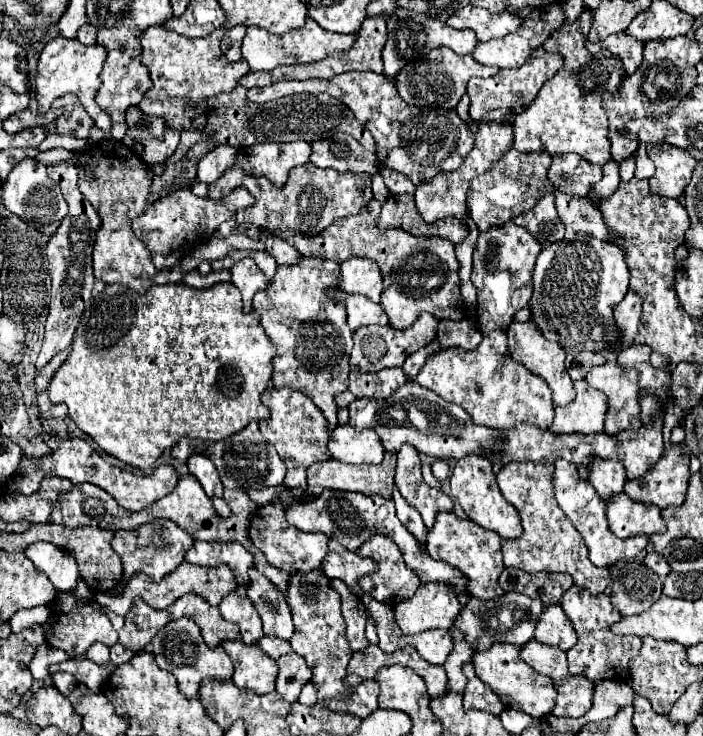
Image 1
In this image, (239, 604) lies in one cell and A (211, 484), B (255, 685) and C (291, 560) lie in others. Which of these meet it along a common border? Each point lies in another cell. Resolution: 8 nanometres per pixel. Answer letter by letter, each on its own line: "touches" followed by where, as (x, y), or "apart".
A: apart
B: touches (247, 644)
C: apart

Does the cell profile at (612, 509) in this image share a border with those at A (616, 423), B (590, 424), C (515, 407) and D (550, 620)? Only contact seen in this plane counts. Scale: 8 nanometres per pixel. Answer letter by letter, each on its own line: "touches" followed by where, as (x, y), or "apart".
A: apart
B: apart
C: apart
D: apart

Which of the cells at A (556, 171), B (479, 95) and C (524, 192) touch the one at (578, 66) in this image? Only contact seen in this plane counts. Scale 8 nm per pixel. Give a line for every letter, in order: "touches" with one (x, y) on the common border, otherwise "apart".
A: touches (580, 155)
B: touches (545, 81)
C: touches (531, 152)

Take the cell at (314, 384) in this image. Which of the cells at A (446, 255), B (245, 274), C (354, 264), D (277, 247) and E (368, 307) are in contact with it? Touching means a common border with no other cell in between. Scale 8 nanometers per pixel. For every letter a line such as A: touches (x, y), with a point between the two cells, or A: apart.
A: touches (321, 258)
B: touches (255, 293)
C: touches (339, 275)
D: touches (291, 264)
E: touches (342, 303)

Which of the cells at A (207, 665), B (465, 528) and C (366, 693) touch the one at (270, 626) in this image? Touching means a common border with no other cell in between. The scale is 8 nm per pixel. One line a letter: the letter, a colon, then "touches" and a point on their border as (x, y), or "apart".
A: apart
B: apart
C: touches (291, 616)

